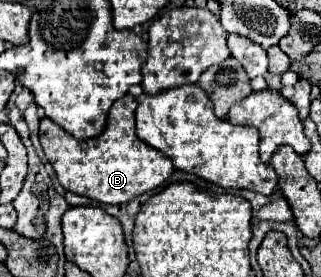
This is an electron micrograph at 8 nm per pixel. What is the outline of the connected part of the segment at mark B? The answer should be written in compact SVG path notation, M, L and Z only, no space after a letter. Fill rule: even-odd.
M126 94L116 100L110 108L104 132L90 140L76 140L50 118L40 120L40 144L60 184L66 190L104 204L124 204L144 192L158 188L164 180L168 180L174 170L172 160L160 150L150 148L136 136L136 106L138 104L132 94Z

